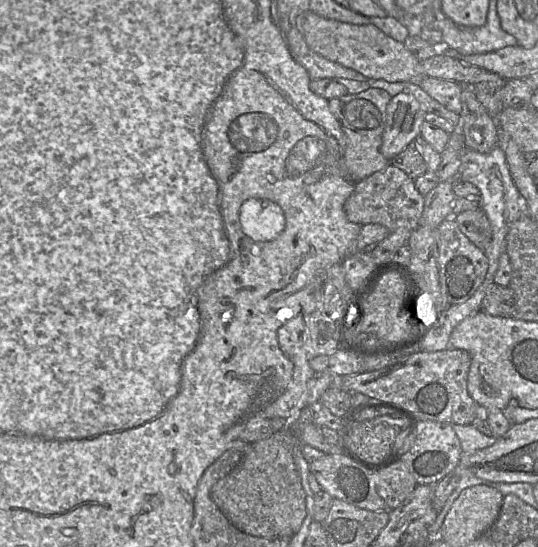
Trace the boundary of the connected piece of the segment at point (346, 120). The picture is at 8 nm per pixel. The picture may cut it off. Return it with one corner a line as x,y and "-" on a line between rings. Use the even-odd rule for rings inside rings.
369,87
357,94
346,94
328,101
329,110
345,135
344,161
351,178
357,183
390,164
380,152
385,128
386,108
391,96
383,89

